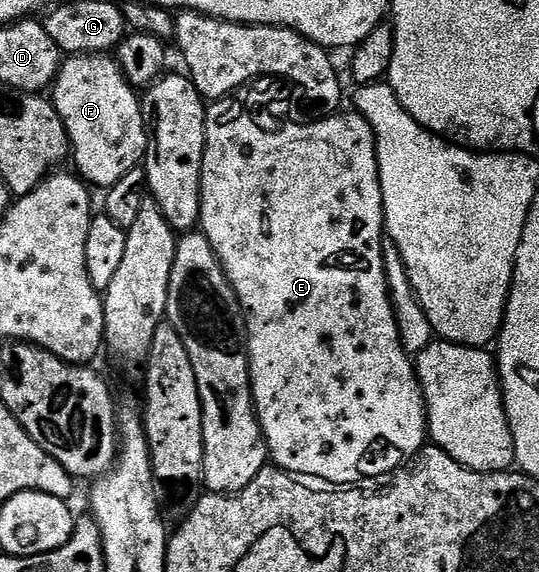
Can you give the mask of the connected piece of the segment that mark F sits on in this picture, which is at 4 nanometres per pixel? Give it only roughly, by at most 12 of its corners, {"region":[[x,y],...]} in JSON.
{"region":[[113,55],[63,59],[54,109],[87,185],[146,158],[139,93]]}

